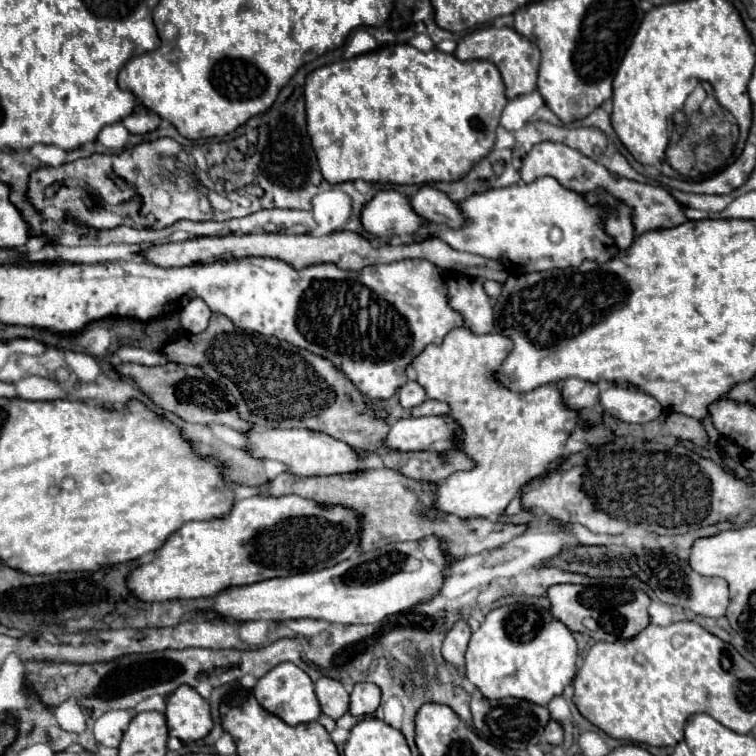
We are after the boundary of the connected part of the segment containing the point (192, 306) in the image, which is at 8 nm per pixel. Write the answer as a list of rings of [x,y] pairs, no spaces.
[[[195,297],[193,301],[189,301],[185,305],[185,309],[179,315],[181,327],[189,333],[201,333],[207,329],[209,325],[209,317],[211,317],[211,309],[205,305],[205,301],[201,301],[199,297]]]

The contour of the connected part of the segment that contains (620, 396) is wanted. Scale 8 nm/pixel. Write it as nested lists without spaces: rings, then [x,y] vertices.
[[[611,385],[599,395],[603,413],[627,423],[649,423],[663,413],[661,403],[643,391]]]

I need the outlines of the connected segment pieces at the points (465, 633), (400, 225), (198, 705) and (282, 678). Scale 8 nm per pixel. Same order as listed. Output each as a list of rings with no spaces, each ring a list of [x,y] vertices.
[[[459,619],[443,639],[443,649],[441,649],[443,659],[449,661],[451,665],[455,665],[457,669],[463,669],[465,649],[467,649],[469,639],[471,639],[471,629],[465,619]]]
[[[377,191],[361,209],[361,225],[375,237],[409,235],[421,227],[421,217],[413,213],[409,199],[397,191]]]
[[[181,685],[173,695],[169,695],[165,717],[169,735],[181,739],[183,743],[203,739],[213,727],[209,701],[205,701],[189,685]]]
[[[281,663],[277,667],[273,667],[267,675],[263,675],[257,685],[253,687],[253,695],[257,697],[259,705],[277,715],[279,719],[283,719],[287,725],[299,725],[299,723],[309,723],[315,721],[321,715],[321,707],[319,701],[315,697],[315,689],[313,689],[313,681],[309,679],[309,675],[305,671],[301,671],[297,665],[293,663]]]

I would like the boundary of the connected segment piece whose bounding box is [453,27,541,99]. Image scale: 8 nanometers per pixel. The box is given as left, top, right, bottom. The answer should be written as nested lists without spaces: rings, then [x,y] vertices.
[[[483,27],[477,29],[465,37],[459,39],[457,49],[453,53],[459,61],[469,61],[469,59],[485,59],[497,65],[505,89],[507,89],[507,99],[513,99],[517,95],[525,95],[525,93],[533,93],[537,87],[537,69],[539,69],[539,49],[535,43],[531,43],[529,39],[525,39],[523,35],[519,35],[515,29],[511,27]]]

